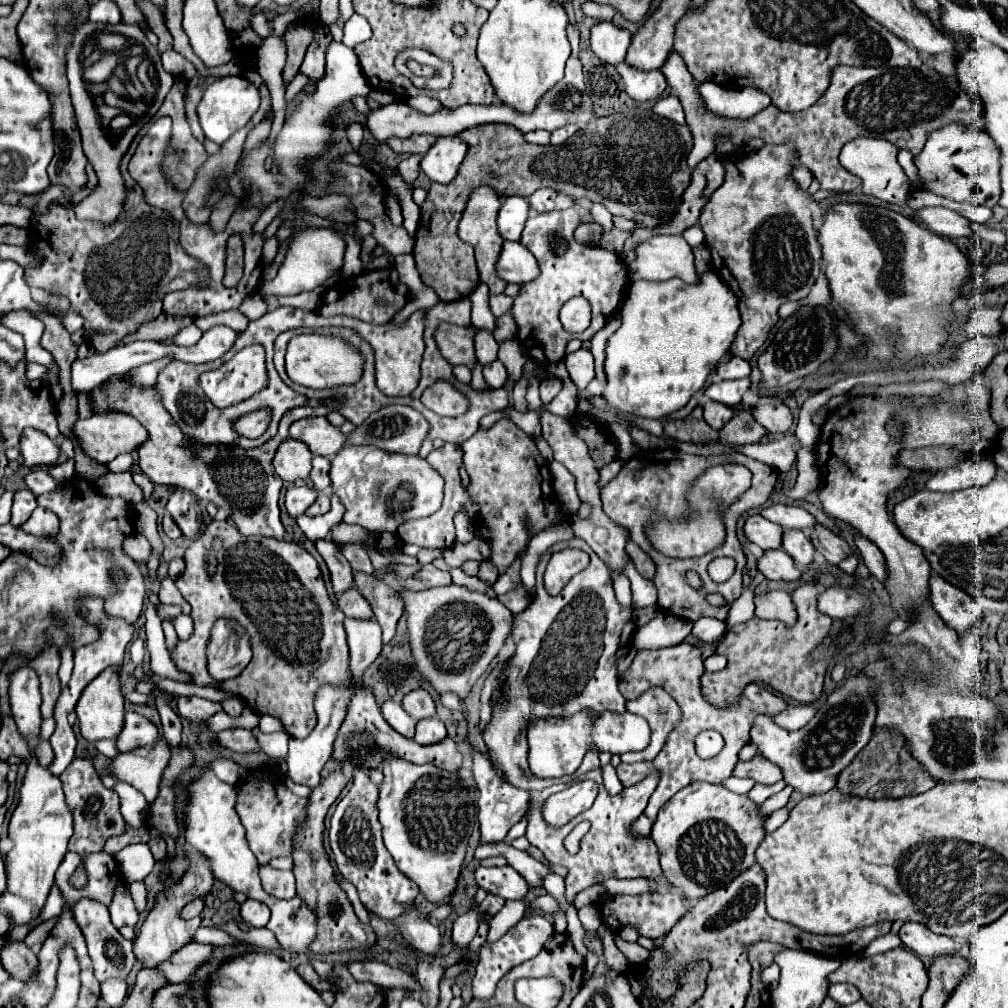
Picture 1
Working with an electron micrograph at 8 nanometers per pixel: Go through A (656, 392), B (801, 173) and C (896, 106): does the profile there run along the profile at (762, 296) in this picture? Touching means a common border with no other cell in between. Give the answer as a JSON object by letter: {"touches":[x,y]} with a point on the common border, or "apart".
{"A":{"touches":[738,306]},"B":{"touches":[797,181]},"C":{"touches":[784,142]}}

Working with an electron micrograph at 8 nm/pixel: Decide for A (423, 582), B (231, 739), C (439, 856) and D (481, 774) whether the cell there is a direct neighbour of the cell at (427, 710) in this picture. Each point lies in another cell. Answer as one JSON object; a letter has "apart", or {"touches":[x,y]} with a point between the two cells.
{"A":"apart","B":"apart","C":"apart","D":"apart"}

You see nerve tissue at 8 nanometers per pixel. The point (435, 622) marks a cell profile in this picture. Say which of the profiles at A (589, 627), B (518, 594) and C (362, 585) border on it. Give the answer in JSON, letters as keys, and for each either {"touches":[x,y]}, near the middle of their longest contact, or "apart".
{"A":{"touches":[514,627]},"B":{"touches":[505,606]},"C":{"touches":[400,601]}}

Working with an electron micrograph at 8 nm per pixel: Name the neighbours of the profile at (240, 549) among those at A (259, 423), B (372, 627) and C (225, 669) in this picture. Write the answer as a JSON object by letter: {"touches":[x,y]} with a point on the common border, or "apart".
{"A":"apart","B":{"touches":[348,649]},"C":{"touches":[209,643]}}

